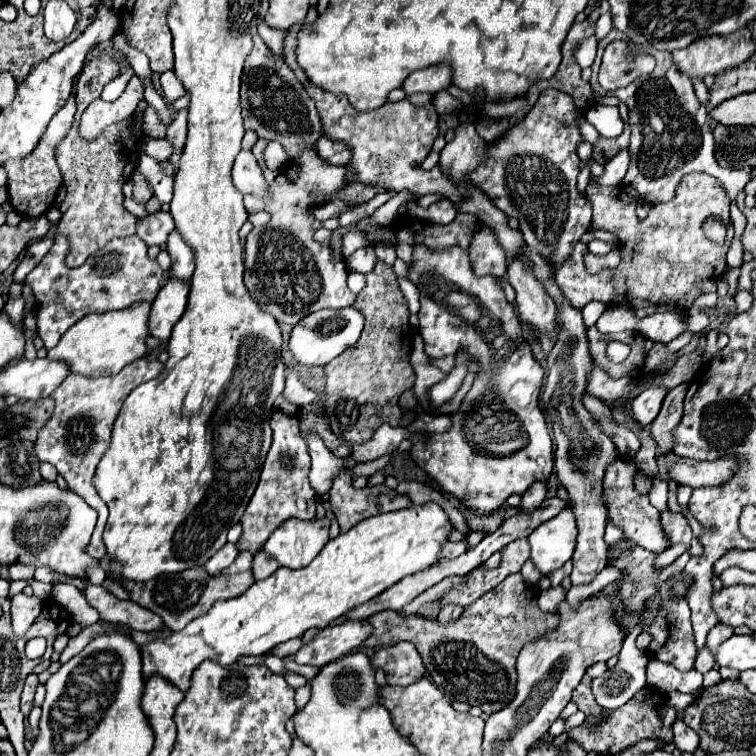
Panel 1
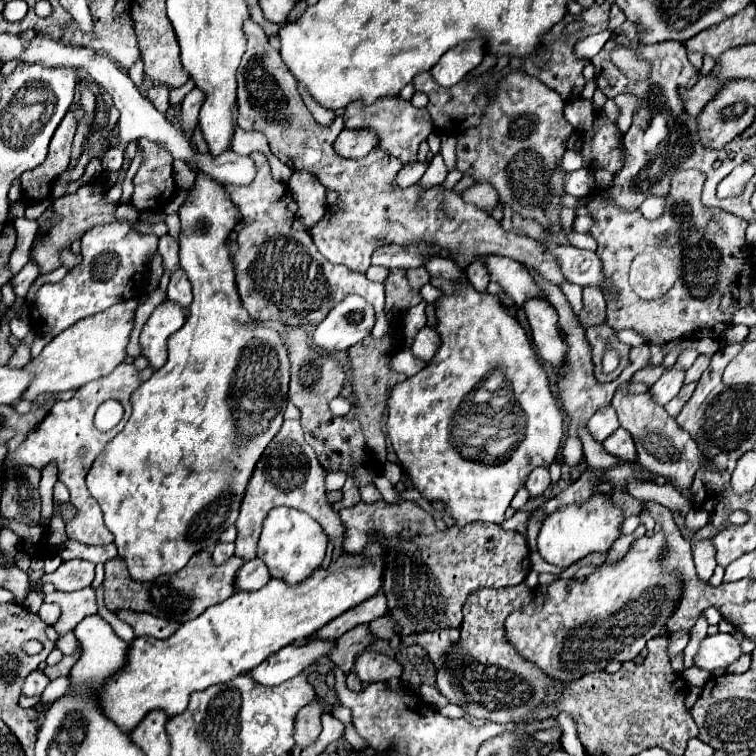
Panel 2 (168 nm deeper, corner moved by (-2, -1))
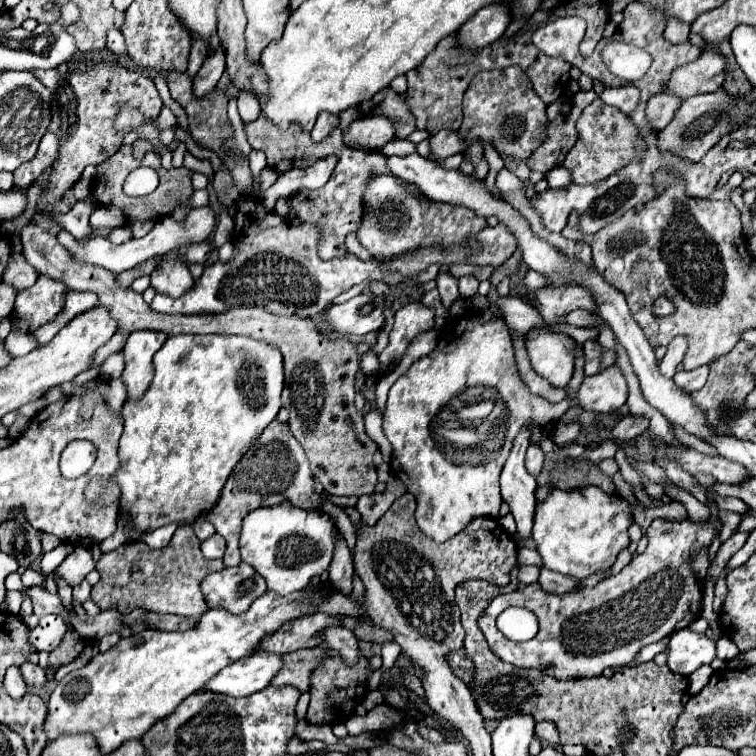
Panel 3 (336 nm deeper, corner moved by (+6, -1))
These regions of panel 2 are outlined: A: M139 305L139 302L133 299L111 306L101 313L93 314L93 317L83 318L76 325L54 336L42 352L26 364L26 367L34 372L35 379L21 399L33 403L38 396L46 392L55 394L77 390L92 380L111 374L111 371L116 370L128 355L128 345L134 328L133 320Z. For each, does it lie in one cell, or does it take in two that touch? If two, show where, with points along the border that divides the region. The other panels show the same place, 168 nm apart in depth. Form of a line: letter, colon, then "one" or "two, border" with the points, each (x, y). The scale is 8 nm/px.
A: one

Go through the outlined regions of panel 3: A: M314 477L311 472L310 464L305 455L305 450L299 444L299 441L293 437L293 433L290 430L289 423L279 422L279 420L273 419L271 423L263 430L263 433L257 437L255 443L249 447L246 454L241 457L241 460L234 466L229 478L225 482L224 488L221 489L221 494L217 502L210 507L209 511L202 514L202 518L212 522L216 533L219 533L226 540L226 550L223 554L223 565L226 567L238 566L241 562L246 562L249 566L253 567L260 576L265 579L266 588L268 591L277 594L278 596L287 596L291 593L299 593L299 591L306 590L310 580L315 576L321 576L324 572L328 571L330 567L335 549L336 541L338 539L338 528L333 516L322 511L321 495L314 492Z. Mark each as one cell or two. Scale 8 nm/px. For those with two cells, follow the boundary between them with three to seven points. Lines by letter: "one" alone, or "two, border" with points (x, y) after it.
A: two, border (321, 509), (310, 510), (283, 501), (249, 511), (242, 519), (238, 539), (242, 561)

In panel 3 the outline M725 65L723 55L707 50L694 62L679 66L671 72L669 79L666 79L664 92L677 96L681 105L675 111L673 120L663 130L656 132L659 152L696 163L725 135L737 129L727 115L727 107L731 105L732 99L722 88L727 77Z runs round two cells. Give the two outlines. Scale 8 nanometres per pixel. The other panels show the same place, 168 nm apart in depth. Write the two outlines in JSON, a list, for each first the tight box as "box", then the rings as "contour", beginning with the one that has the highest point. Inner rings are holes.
[{"box":[664,51,726,101],"contour":[[[703,51],[694,62],[671,72],[664,92],[677,96],[681,101],[697,94],[716,92],[726,81],[725,65],[725,58],[717,51]]]},{"box":[656,88,737,162],"contour":[[[718,88],[716,92],[697,94],[682,100],[675,111],[673,120],[663,130],[656,132],[657,149],[661,153],[676,155],[689,162],[698,162],[725,135],[737,129],[727,115],[727,107],[731,103],[731,95],[727,94],[723,88]]]}]

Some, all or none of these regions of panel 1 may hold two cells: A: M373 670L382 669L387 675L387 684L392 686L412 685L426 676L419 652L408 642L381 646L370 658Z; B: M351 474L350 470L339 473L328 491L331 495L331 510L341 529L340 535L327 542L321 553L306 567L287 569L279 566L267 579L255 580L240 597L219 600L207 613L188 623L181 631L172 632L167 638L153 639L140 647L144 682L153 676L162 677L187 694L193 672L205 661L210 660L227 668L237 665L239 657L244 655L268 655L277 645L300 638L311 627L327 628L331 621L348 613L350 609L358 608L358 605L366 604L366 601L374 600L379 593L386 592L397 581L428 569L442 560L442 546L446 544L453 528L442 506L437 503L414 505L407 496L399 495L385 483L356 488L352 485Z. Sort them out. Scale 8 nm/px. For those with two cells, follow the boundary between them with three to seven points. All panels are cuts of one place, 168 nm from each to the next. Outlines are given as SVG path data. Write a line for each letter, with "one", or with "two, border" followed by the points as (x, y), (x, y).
A: one
B: two, border (411, 504), (399, 510), (368, 516), (346, 532), (341, 532)

